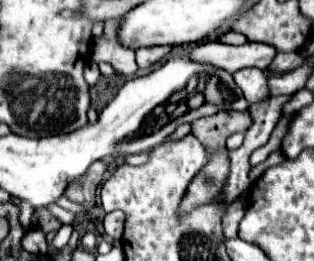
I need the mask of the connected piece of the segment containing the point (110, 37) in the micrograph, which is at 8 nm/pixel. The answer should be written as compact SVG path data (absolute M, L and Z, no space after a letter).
M105 21L103 35L93 39L91 59L95 63L107 61L117 69L117 75L131 77L137 71L135 51L119 45L119 41L117 41L117 25L119 25L119 21Z

